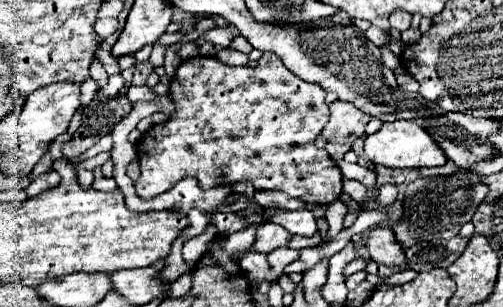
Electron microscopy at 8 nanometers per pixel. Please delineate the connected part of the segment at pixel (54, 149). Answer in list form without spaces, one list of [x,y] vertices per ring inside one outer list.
[[[62,134],[62,136],[58,136],[58,138],[54,138],[54,140],[50,142],[50,148],[48,148],[48,152],[50,152],[50,156],[52,156],[52,160],[54,160],[54,162],[64,158],[64,154],[62,154],[62,148],[64,148],[64,144],[66,144],[66,142],[68,142],[68,134]]]

